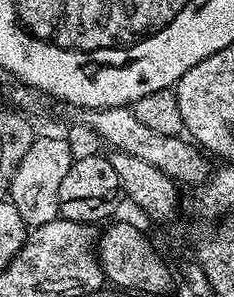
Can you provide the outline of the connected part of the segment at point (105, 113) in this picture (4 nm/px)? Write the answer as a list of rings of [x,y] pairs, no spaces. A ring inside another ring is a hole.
[[[108,107],[87,109],[82,116],[82,122],[90,126],[100,136],[103,143],[108,143],[115,151],[131,154],[158,167],[179,185],[196,184],[209,175],[208,159],[205,153],[191,139],[183,135],[170,136],[157,134],[153,129],[148,129],[138,118],[134,117],[131,107]]]

